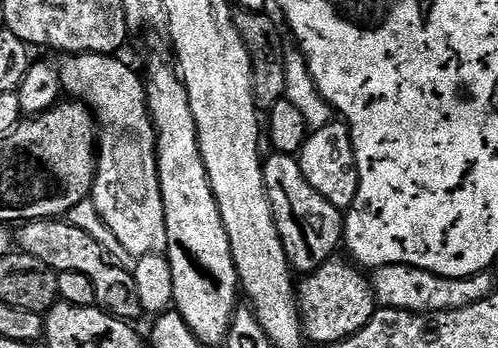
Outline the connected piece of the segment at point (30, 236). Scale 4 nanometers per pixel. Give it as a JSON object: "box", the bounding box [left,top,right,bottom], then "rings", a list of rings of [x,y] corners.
{"box":[16,220,143,321],"rings":[[[31,220],[16,233],[17,248],[23,253],[50,265],[59,274],[76,272],[87,276],[95,287],[97,304],[109,315],[125,321],[136,321],[143,316],[133,272],[114,262],[96,239],[65,220]]]}

